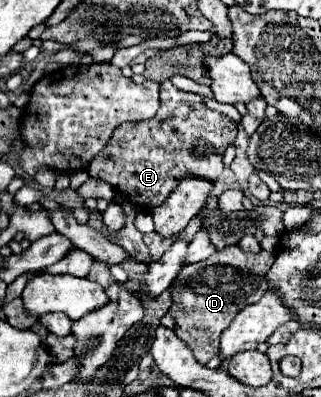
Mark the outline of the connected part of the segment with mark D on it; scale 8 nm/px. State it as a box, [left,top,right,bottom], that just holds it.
[168,247,274,363]

